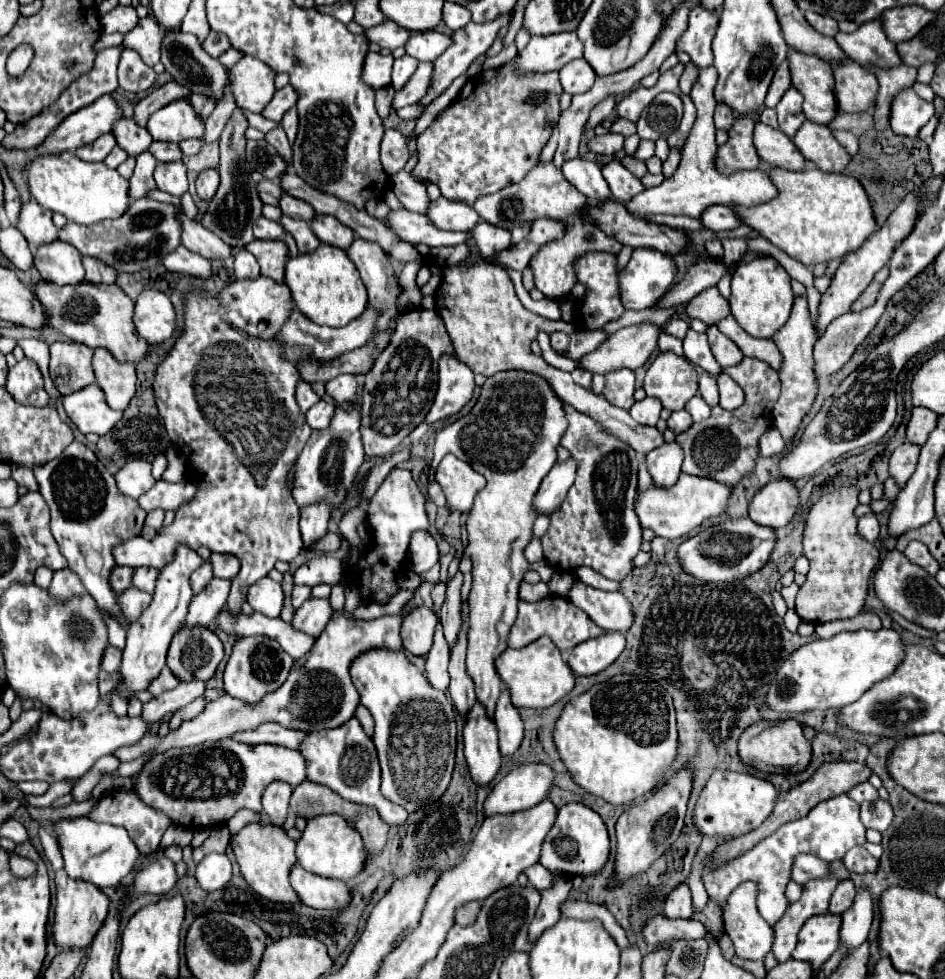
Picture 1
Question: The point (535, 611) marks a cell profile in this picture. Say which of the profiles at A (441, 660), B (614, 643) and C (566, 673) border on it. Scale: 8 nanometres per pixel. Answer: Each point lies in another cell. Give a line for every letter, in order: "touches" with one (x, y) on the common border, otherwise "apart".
A: apart
B: touches (583, 641)
C: touches (536, 640)

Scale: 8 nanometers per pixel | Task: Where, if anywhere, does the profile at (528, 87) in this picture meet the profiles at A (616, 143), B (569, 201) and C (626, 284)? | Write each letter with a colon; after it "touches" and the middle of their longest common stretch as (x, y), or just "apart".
A: apart
B: touches (505, 186)
C: apart

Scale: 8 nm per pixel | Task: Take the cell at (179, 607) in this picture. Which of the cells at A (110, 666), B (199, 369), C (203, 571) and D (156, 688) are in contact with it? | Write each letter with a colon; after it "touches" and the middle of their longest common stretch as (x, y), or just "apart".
A: touches (121, 660)
B: touches (175, 549)
C: touches (189, 578)
D: touches (155, 677)

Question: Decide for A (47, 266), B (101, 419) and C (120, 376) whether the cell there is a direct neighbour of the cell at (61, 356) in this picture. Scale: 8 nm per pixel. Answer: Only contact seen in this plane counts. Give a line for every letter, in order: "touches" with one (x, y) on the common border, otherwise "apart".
A: apart
B: touches (80, 388)
C: touches (92, 366)

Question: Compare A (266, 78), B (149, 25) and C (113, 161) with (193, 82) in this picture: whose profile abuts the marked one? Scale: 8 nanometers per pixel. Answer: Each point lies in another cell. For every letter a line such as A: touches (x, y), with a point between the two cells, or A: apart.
A: touches (227, 77)
B: touches (160, 45)
C: apart

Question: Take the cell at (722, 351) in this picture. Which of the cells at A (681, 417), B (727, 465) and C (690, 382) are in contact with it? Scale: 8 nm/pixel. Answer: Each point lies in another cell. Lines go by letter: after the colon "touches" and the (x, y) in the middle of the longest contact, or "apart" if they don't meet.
A: apart
B: touches (734, 364)
C: apart

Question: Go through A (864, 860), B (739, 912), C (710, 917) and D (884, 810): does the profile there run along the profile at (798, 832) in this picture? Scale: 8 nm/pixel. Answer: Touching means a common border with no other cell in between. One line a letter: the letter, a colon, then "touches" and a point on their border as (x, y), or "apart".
A: touches (850, 848)
B: touches (756, 900)
C: touches (716, 901)
D: touches (860, 818)

